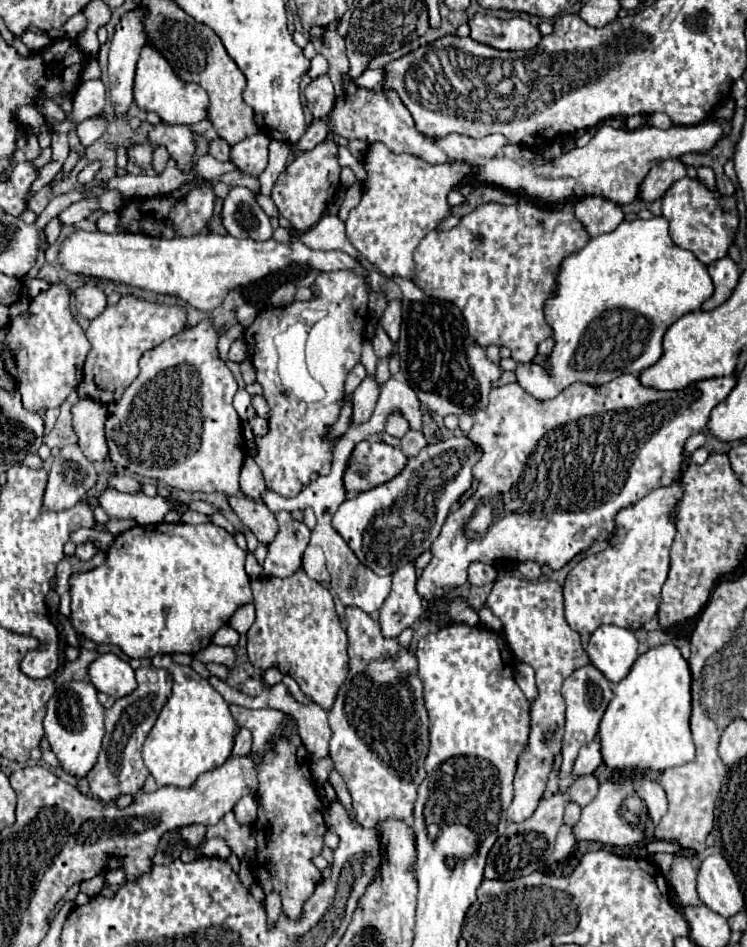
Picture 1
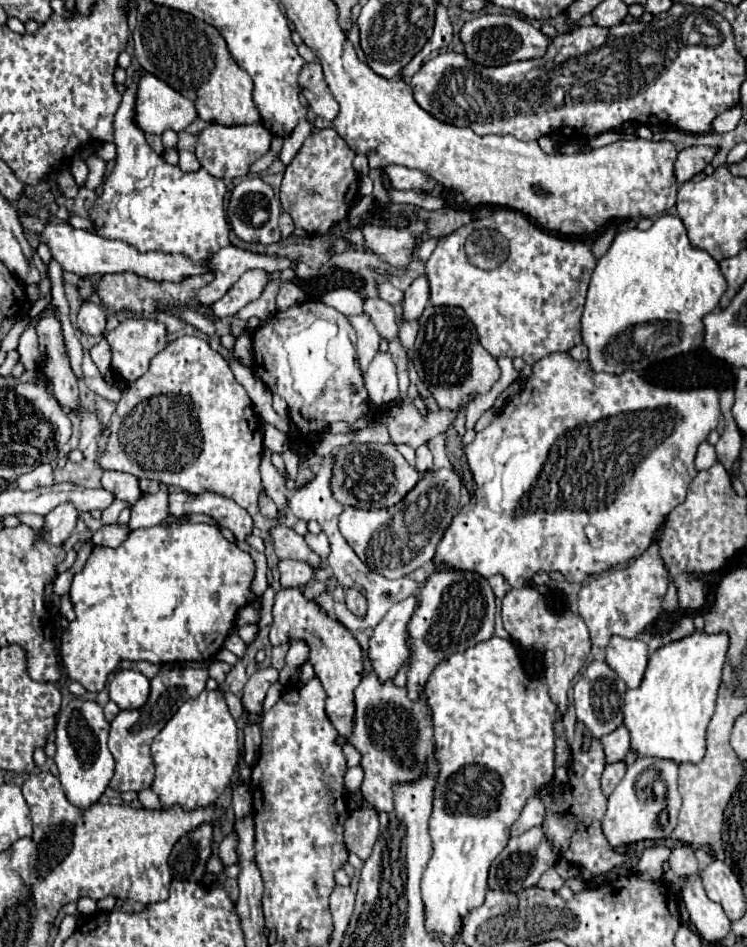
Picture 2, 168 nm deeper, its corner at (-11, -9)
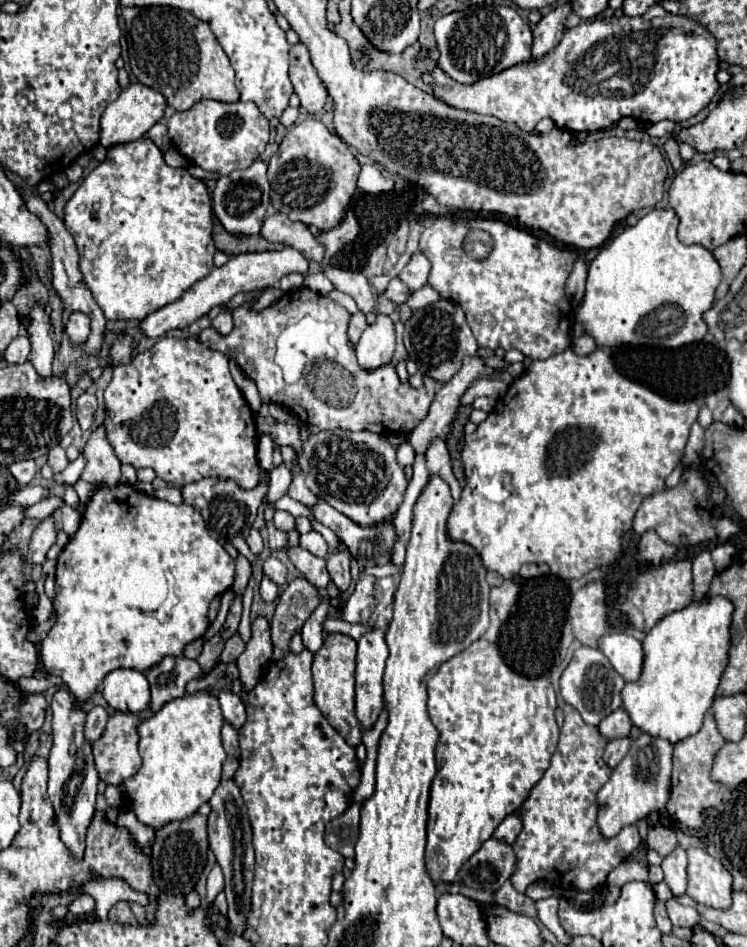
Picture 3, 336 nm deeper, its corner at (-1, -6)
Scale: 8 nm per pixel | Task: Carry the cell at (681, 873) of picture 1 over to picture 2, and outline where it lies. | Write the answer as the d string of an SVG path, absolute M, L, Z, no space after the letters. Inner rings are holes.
M689 845L675 847L669 857L669 865L671 865L671 871L679 875L681 881L685 881L687 877L695 877L699 873L693 847L689 847Z

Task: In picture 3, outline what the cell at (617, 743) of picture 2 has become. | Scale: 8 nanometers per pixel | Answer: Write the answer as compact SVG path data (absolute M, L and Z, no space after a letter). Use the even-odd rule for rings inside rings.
M617 708L613 714L609 714L607 718L601 720L599 724L599 730L605 738L613 740L613 738L623 738L623 736L629 736L629 730L631 730L631 722L629 722L629 714L625 714L625 708Z

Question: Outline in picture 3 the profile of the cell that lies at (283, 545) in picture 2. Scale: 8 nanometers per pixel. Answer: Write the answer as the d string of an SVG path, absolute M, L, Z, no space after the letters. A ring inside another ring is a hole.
M301 546L289 548L287 554L289 554L291 562L297 566L297 570L299 570L313 586L325 588L325 586L331 582L323 558L317 558L317 556L313 556L313 554L309 554L309 552L307 552L305 548L301 548Z

